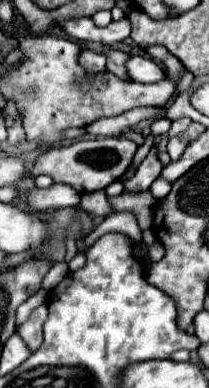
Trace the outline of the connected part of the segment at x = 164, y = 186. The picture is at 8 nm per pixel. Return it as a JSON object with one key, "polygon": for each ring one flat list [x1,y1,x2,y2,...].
{"polygon":[[157,177,153,181,153,197,155,199,163,199,169,191,171,191,171,181,165,181,163,177]]}

